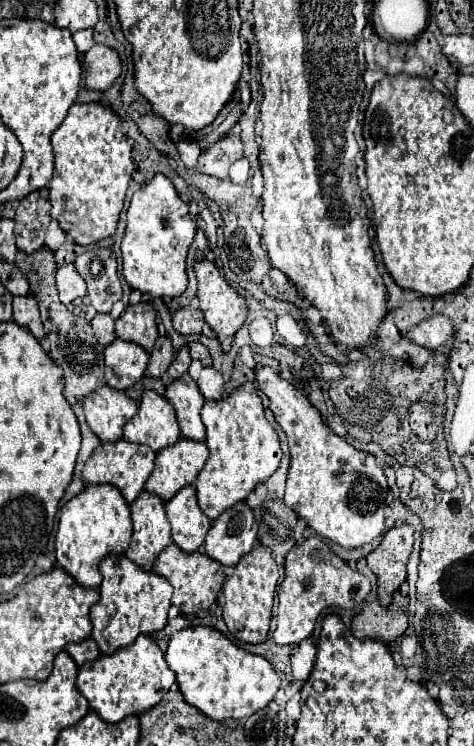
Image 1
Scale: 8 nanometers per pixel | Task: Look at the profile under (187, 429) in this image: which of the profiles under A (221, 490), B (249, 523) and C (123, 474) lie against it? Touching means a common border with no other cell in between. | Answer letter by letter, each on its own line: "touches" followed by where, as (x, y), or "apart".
A: touches (202, 421)
B: apart
C: apart

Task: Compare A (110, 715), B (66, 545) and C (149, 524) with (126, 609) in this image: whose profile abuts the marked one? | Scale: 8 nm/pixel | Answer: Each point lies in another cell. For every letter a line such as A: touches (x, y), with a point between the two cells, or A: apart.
A: touches (126, 645)
B: touches (100, 563)
C: touches (136, 564)

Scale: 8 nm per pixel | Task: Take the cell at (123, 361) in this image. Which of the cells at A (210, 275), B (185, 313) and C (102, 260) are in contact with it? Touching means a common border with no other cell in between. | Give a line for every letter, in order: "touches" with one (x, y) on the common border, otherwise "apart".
A: apart
B: apart
C: apart

